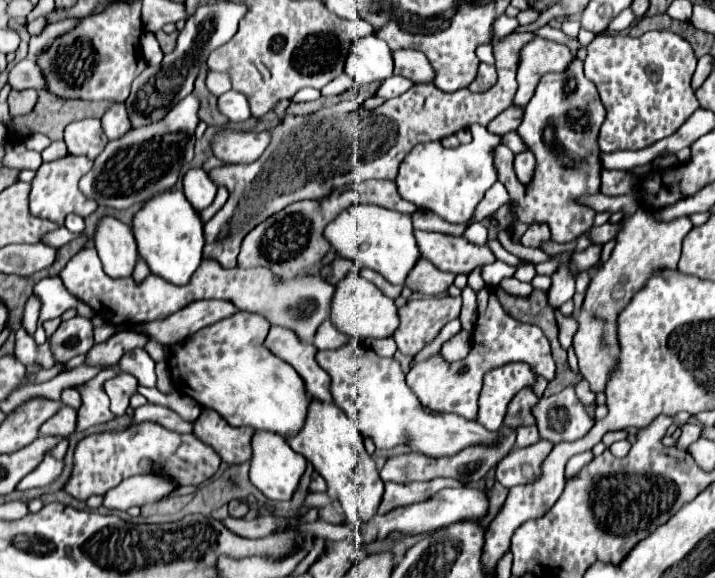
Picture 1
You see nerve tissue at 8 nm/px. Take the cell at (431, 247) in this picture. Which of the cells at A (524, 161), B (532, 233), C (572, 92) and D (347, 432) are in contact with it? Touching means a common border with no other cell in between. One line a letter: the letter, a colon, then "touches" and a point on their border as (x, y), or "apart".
A: apart
B: apart
C: apart
D: apart

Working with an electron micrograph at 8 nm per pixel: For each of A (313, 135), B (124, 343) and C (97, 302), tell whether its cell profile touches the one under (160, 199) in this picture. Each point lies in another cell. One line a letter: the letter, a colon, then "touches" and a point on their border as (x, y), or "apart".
A: touches (203, 239)
B: apart
C: touches (174, 283)

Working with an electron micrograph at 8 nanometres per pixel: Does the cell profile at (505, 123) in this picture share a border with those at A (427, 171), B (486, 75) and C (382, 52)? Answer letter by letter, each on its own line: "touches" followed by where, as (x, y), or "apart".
A: touches (492, 133)
B: apart
C: apart

